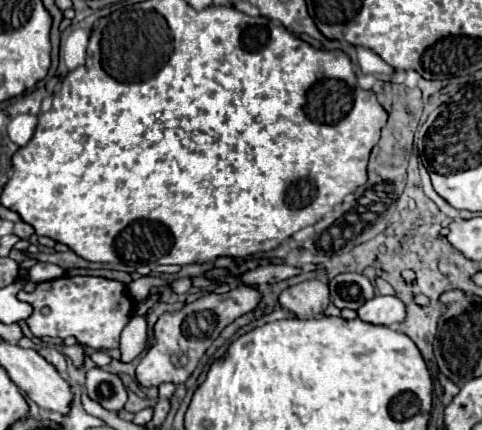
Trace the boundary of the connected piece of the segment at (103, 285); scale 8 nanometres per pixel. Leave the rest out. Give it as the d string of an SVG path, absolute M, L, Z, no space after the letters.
M61 277L57 281L39 283L33 293L19 291L19 301L25 301L33 307L27 325L35 331L37 337L59 337L65 339L69 335L77 337L79 343L89 345L91 349L115 349L119 347L119 335L127 321L133 315L135 301L125 293L125 285L119 281L103 279L103 277Z

